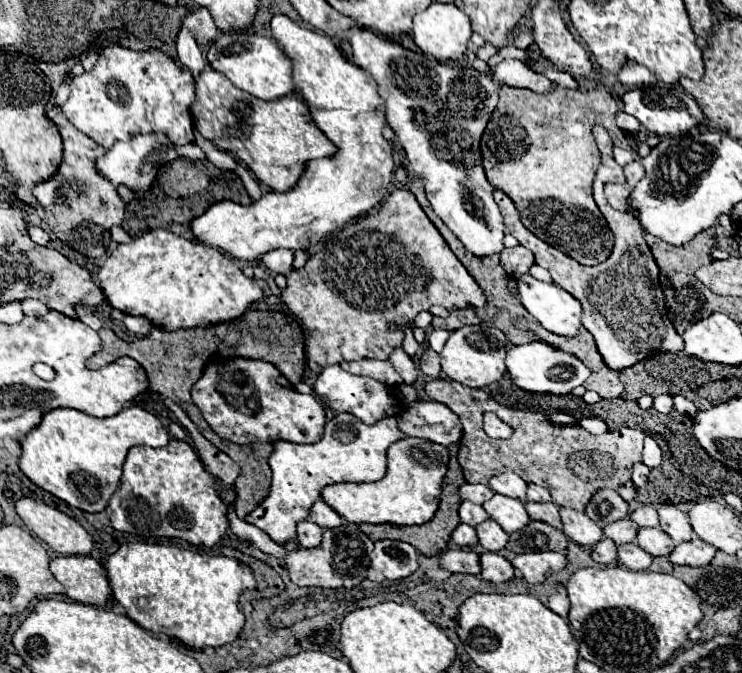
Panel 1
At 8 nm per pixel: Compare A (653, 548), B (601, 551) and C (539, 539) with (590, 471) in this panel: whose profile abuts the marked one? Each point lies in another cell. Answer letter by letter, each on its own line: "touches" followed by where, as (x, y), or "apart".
A: apart
B: apart
C: apart

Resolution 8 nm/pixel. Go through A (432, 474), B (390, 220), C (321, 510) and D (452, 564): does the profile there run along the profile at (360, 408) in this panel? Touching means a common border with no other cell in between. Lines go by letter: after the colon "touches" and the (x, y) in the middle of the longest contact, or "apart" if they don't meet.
A: apart
B: touches (327, 366)
C: apart
D: apart

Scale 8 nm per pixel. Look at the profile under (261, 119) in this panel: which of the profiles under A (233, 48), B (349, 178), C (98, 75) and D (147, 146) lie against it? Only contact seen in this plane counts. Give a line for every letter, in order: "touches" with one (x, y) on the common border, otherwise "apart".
A: touches (245, 90)
B: touches (314, 159)
C: touches (194, 102)
D: apart

